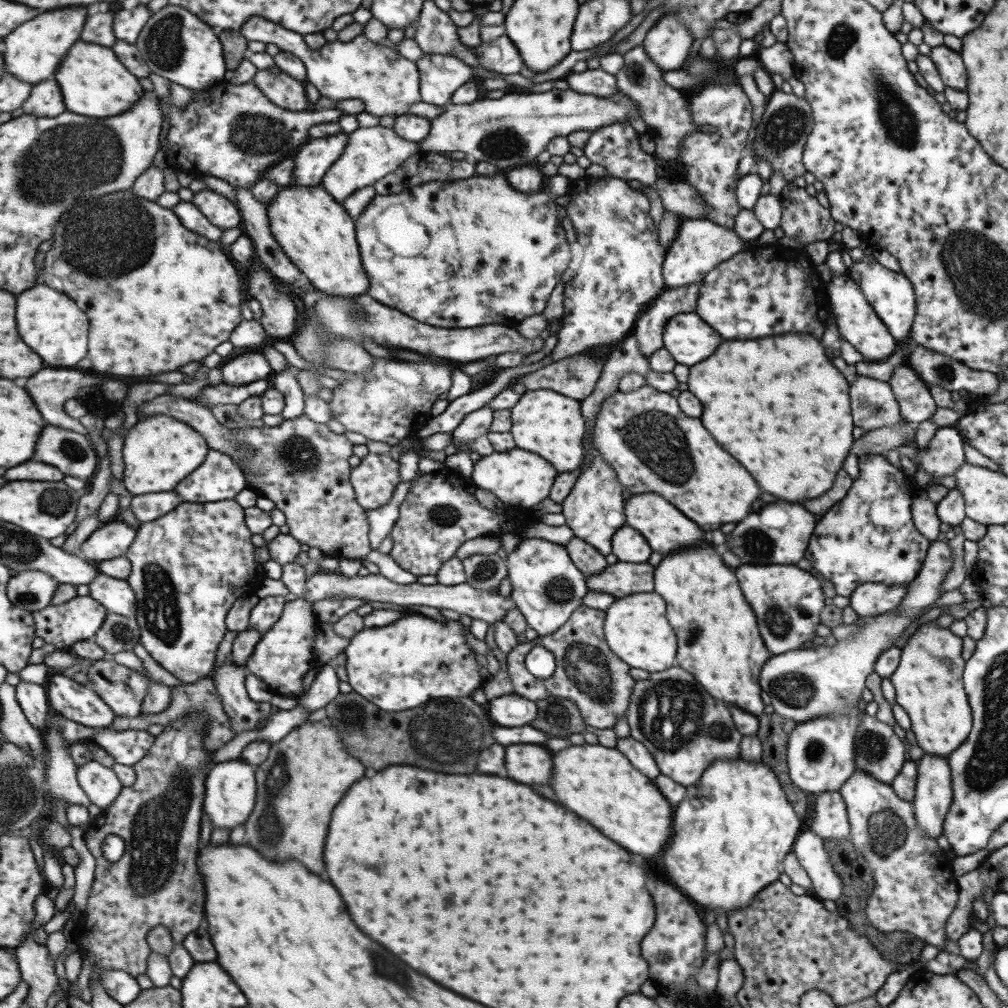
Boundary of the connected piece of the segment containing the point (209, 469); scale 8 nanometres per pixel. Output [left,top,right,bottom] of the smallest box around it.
[175,448,245,502]

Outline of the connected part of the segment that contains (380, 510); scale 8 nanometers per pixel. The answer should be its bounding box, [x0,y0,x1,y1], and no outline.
[366,480,414,551]

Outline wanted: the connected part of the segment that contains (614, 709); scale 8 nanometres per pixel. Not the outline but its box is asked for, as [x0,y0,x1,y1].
[505,605,635,728]

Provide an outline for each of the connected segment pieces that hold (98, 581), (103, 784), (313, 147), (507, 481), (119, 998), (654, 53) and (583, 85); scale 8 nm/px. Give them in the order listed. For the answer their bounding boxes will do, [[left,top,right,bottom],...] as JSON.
[[88,573,135,618],[76,759,123,810],[289,134,347,186],[471,447,557,510],[99,970,139,1006],[641,15,694,72],[563,69,618,98]]

